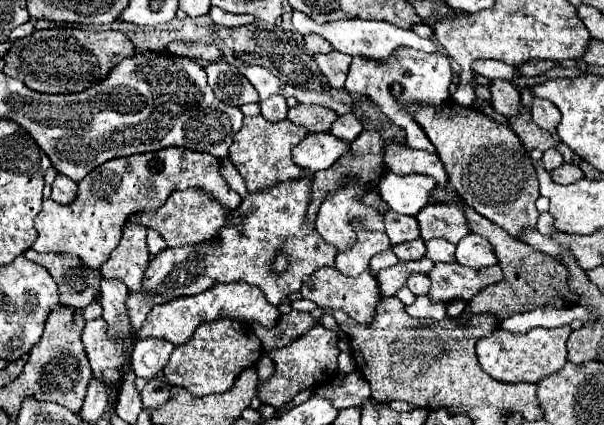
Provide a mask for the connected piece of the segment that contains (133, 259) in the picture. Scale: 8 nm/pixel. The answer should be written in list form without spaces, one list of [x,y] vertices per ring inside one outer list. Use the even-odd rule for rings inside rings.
[[[128,221],[122,229],[122,239],[118,247],[100,267],[100,273],[104,279],[122,281],[130,293],[136,293],[140,291],[148,263],[150,253],[146,247],[146,229],[138,221]]]

